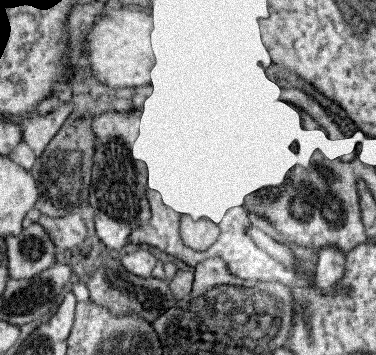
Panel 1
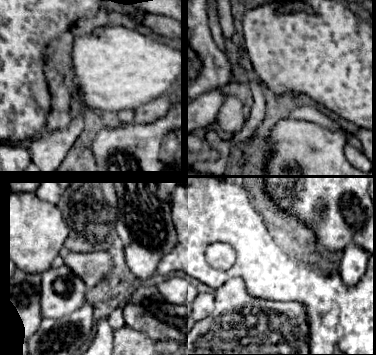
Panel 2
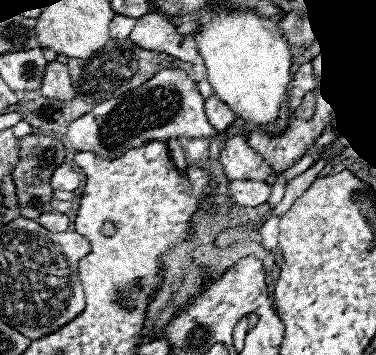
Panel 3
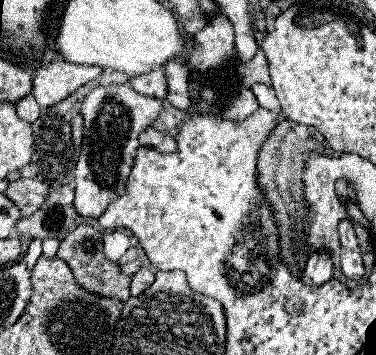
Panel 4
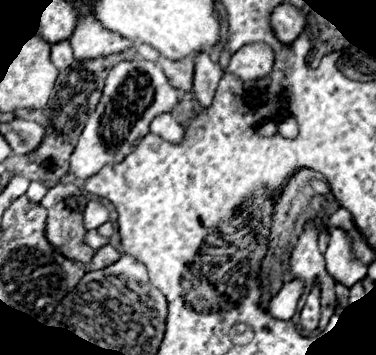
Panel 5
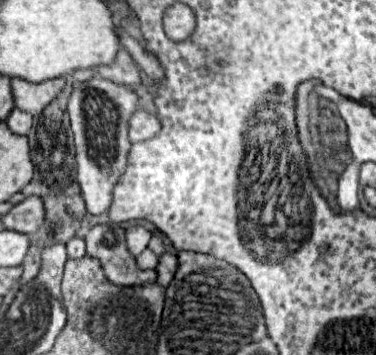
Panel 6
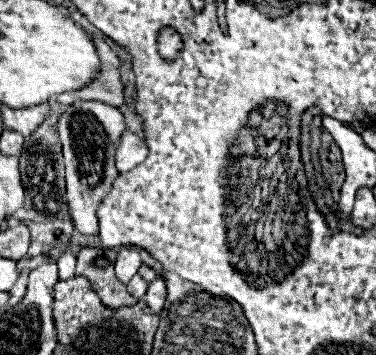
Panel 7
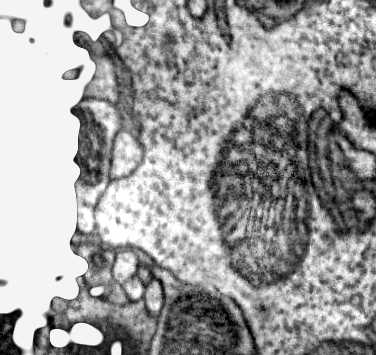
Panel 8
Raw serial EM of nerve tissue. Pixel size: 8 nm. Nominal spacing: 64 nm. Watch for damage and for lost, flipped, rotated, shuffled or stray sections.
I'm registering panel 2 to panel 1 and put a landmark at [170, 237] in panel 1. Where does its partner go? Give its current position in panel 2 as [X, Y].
[192, 257]

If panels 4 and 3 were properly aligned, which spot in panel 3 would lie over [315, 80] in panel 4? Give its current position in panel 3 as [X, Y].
[316, 237]

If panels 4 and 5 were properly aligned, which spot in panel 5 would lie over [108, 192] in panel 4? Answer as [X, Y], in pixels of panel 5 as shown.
[108, 163]

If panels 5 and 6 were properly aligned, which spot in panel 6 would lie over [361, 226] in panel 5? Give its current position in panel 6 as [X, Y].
[365, 96]

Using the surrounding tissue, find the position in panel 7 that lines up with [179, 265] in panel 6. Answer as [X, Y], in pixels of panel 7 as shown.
[172, 289]

